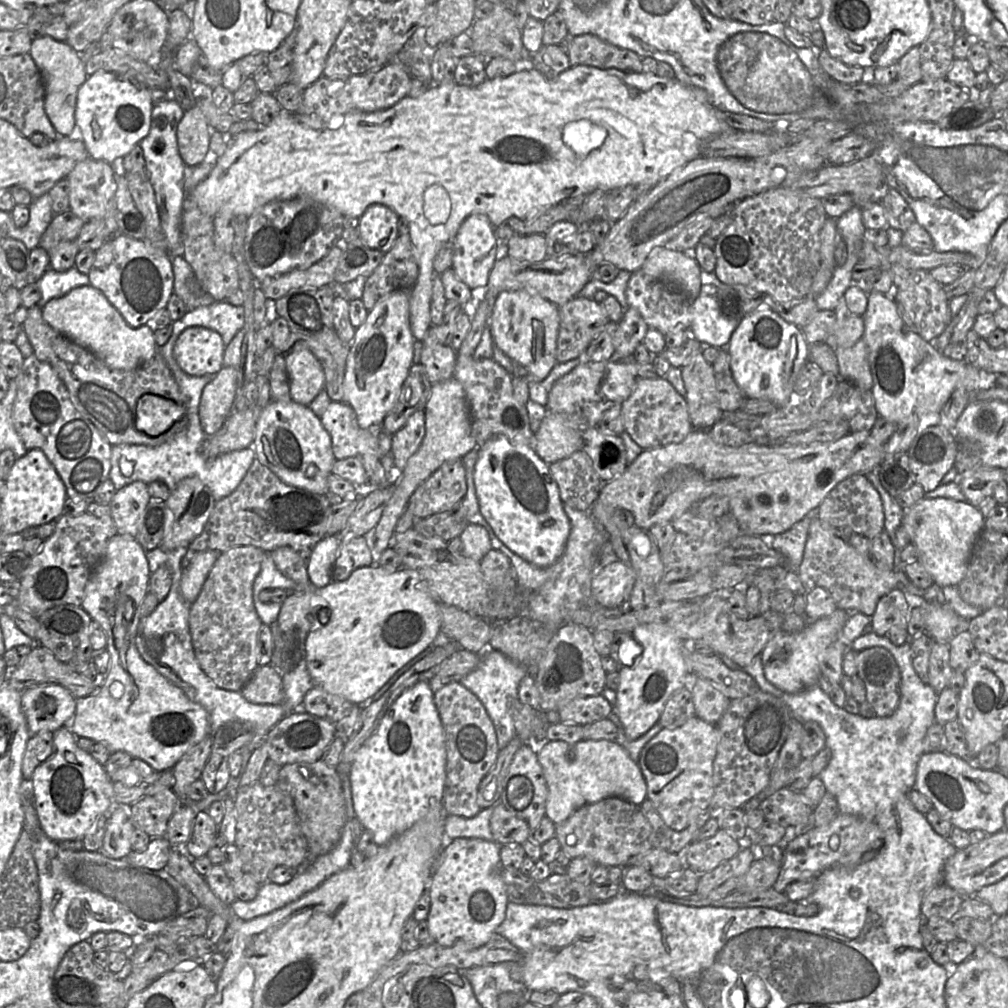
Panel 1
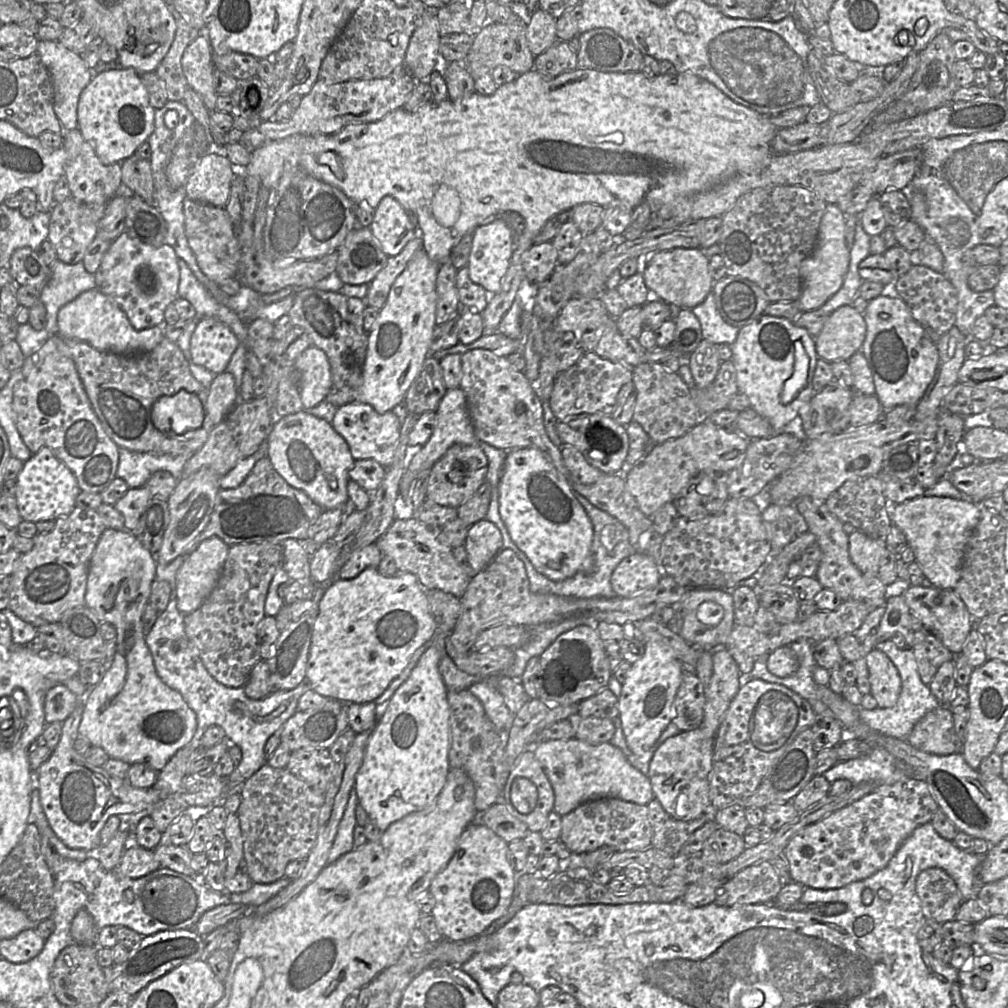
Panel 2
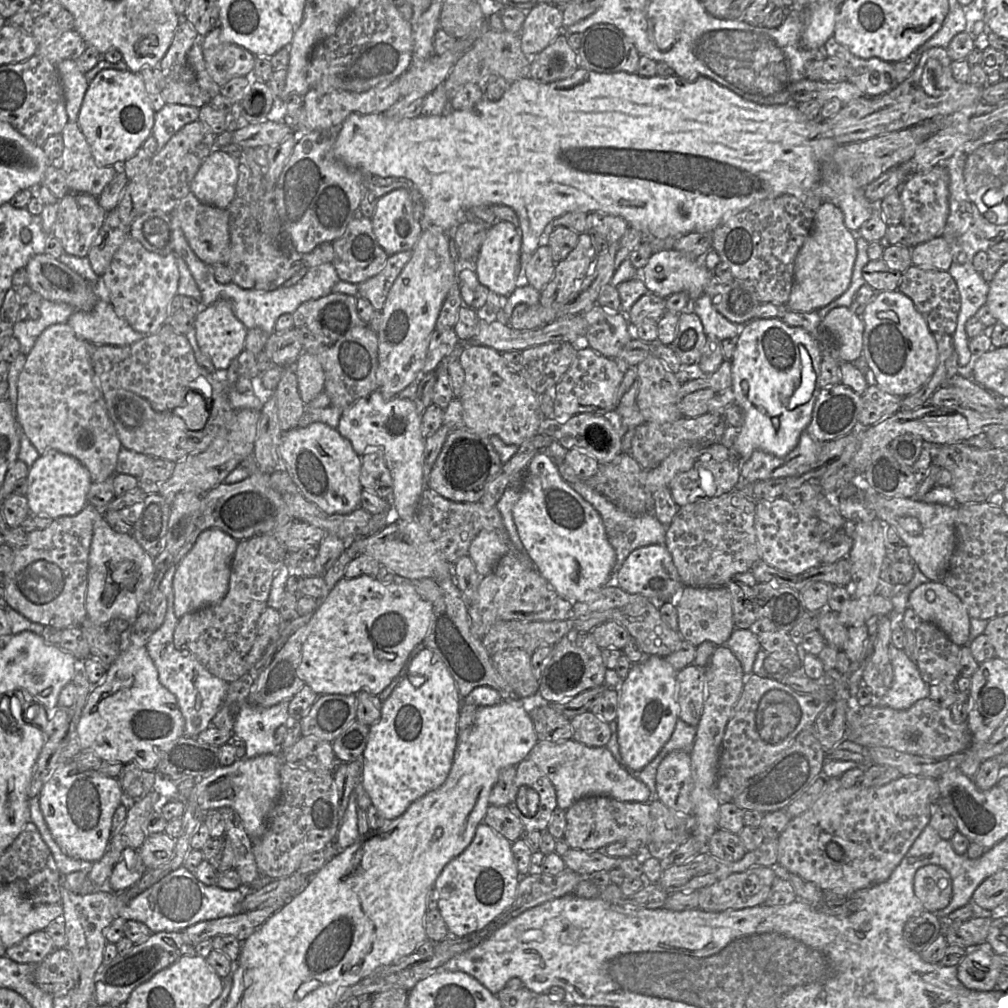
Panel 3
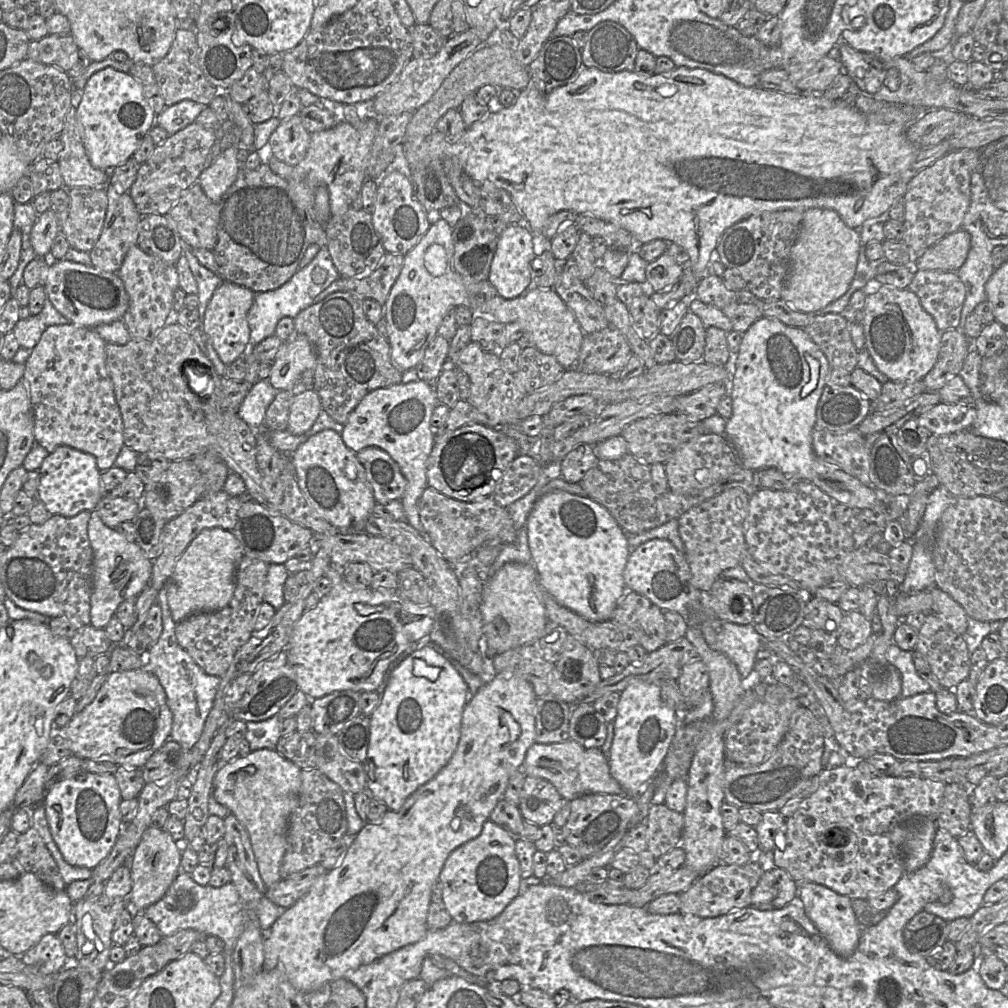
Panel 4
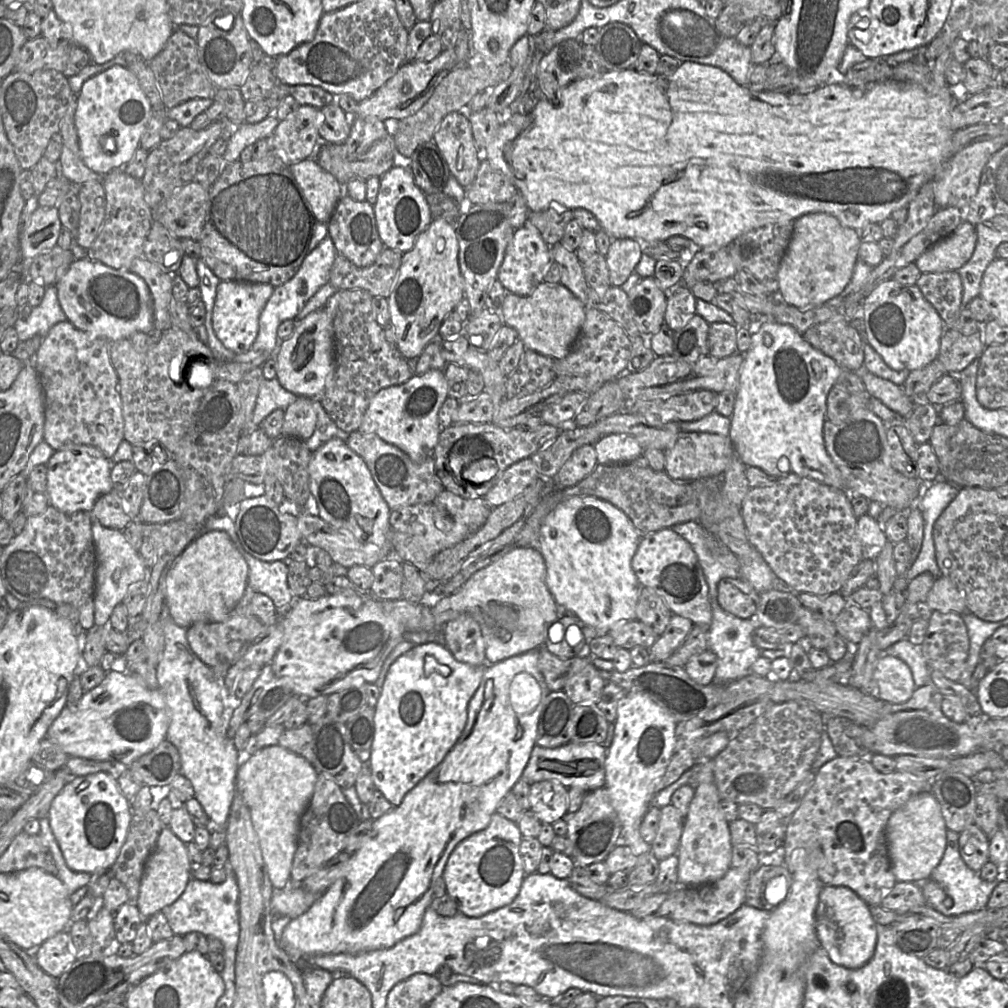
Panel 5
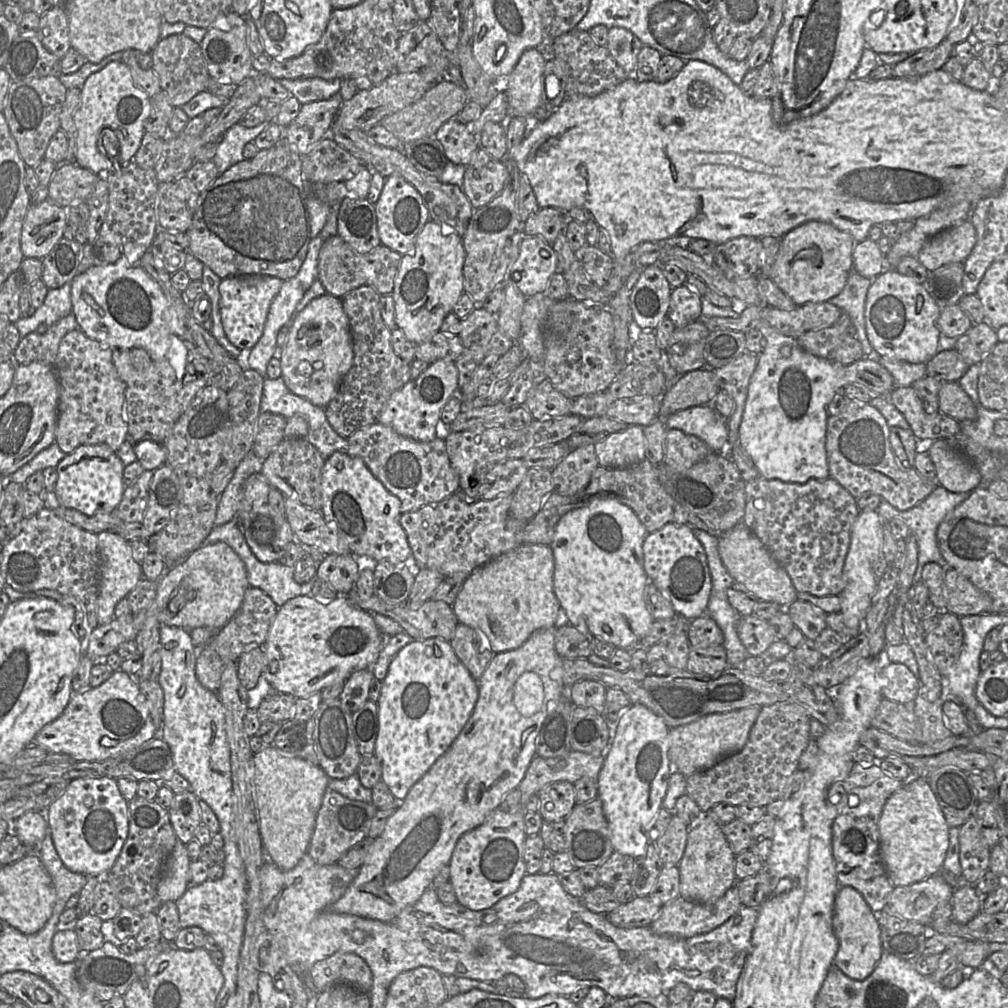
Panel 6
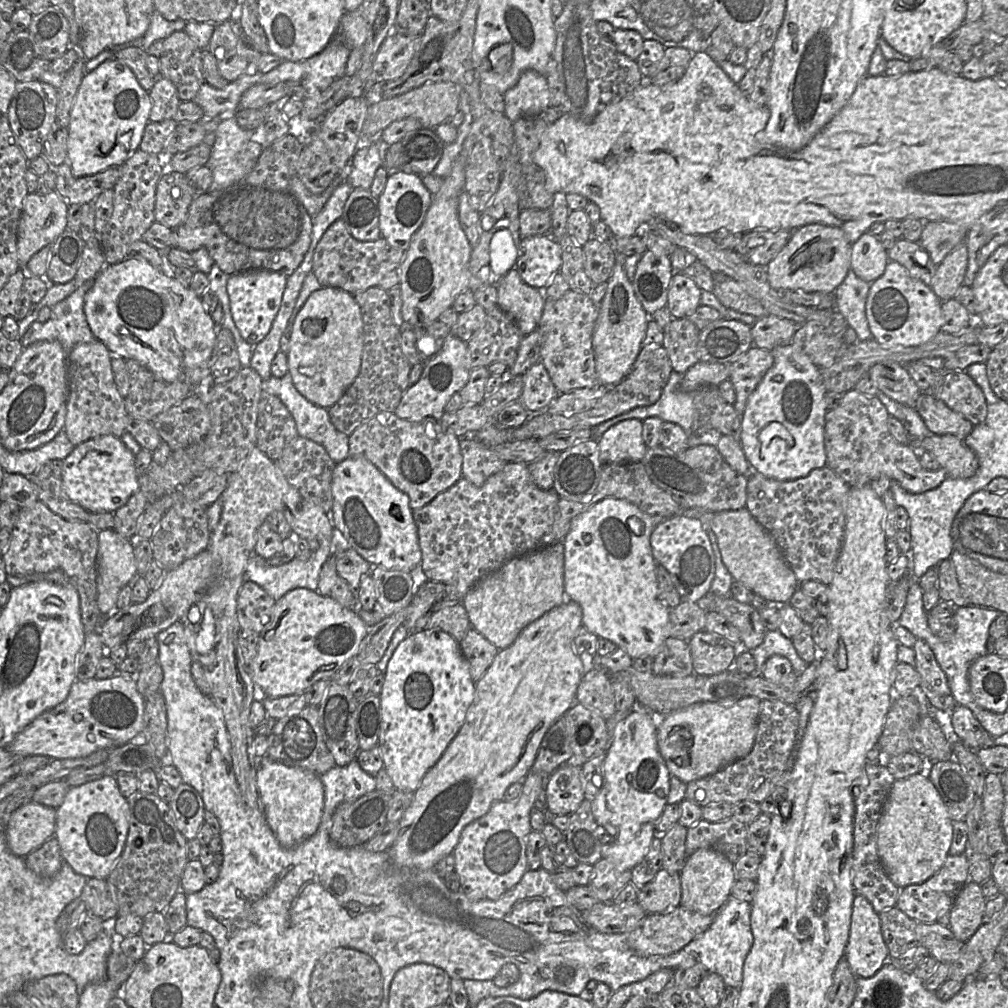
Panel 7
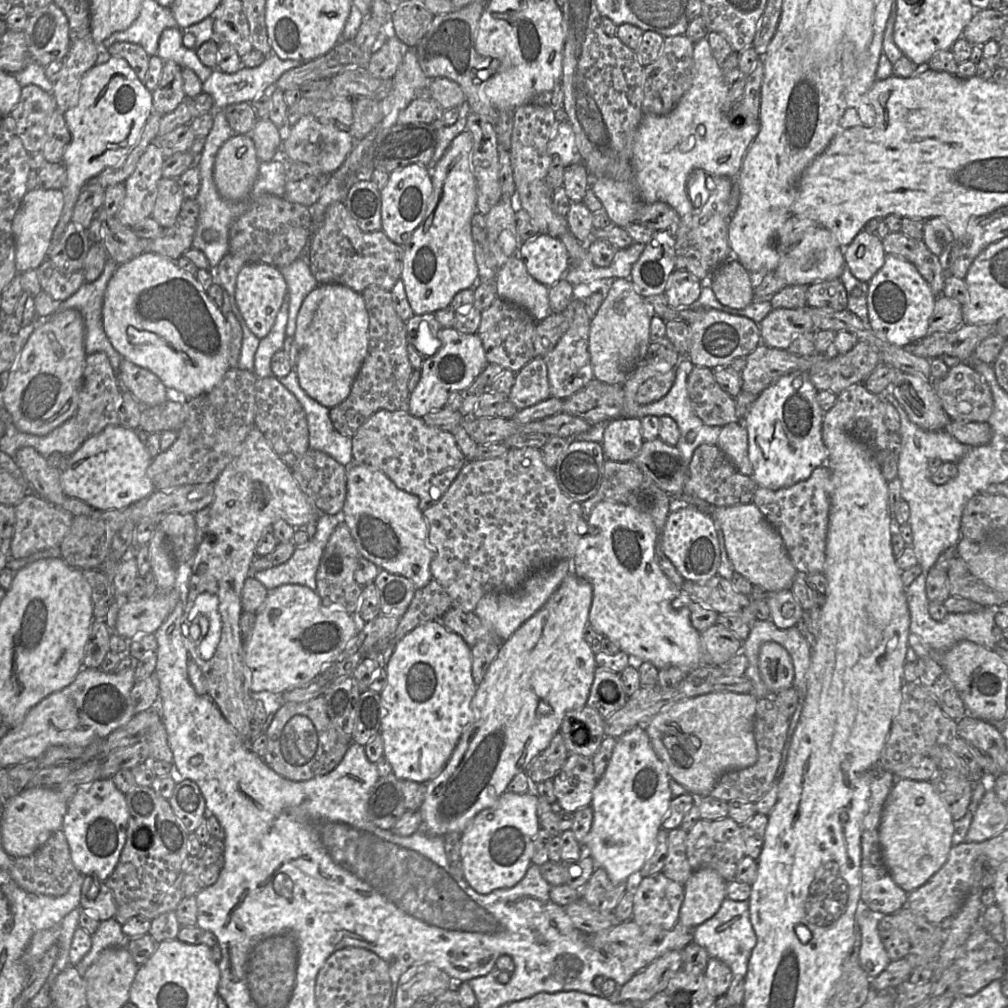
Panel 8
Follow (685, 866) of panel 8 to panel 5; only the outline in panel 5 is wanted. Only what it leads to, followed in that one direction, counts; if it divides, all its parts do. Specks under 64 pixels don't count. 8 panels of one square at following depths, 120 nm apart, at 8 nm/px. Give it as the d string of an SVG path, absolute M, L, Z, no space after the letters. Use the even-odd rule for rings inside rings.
M673 805L660 809L660 821L651 852L658 861L676 855L685 825L685 817Z

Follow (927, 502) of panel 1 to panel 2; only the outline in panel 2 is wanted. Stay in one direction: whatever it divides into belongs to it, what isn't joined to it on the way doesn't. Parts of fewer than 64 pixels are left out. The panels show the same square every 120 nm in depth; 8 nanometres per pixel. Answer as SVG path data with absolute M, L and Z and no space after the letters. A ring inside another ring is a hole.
M924 495L911 499L911 500L907 500L900 504L891 505L891 507L889 507L889 518L892 524L898 527L899 529L901 529L902 532L904 533L908 546L912 549L914 553L915 562L919 565L920 569L922 570L925 579L933 587L939 588L939 589L952 589L953 590L954 587L956 586L961 576L963 557L964 557L964 553L965 553L968 540L980 521L981 507L982 507L982 503L975 504L971 502L970 500L955 500L953 498L945 498L945 497L927 497Z

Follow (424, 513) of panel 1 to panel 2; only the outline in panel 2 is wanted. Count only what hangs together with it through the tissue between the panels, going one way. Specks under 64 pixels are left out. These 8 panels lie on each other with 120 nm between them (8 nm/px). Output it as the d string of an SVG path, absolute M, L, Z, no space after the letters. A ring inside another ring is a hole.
M455 444L432 467L427 499L441 506L457 508L466 502L486 481L488 459L479 444Z

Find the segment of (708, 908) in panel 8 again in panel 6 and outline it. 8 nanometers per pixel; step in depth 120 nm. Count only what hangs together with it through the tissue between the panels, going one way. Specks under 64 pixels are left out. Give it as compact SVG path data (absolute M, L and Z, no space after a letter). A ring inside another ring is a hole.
M701 811L699 815L690 823L688 826L688 832L687 832L687 843L685 846L685 850L683 853L683 856L678 864L679 869L679 893L680 896L688 901L700 903L700 904L707 904L714 902L718 898L722 897L728 889L733 887L737 881L737 878L735 876L734 872L734 861L735 861L735 855L732 853L729 844L721 831L720 825L725 823L718 823L712 816L711 813L708 811Z

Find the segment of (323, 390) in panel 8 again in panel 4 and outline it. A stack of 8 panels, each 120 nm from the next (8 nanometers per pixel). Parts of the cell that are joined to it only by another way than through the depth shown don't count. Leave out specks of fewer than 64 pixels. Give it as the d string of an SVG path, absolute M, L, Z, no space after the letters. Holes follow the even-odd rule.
M294 335L279 349L268 381L277 390L292 391L303 372L314 370L316 357L304 335Z

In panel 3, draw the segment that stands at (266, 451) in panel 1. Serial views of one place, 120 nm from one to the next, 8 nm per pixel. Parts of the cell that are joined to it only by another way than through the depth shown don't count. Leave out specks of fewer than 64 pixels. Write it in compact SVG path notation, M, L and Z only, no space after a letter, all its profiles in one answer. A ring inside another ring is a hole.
M321 422L306 427L297 427L282 435L279 455L286 471L291 476L303 496L328 515L349 514L361 507L360 483L361 456L357 455L352 444L337 429Z

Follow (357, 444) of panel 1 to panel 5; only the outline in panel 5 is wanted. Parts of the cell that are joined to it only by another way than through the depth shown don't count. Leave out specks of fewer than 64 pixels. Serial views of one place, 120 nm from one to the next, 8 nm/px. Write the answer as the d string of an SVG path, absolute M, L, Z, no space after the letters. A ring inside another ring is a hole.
M431 369L422 375L414 374L405 383L384 388L373 397L358 431L375 434L401 449L413 462L422 463L432 456L437 445L443 429L438 421L438 412L447 398L443 370Z

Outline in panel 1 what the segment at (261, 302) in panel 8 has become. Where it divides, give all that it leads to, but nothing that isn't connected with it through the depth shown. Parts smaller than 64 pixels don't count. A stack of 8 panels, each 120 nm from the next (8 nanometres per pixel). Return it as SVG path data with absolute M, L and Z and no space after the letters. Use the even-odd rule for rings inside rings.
M191 326L184 329L176 340L173 357L189 375L214 375L224 366L225 349L222 336L217 331Z

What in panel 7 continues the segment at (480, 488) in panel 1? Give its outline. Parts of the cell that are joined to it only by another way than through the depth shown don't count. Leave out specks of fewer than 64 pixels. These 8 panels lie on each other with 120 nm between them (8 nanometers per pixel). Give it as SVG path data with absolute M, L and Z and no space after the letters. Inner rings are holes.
M604 498L587 511L576 516L570 525L569 532L564 537L564 592L567 600L577 602L582 610L582 626L599 638L607 639L623 649L633 660L641 656L654 657L661 649L664 641L669 638L670 609L658 599L658 583L656 576L657 564L653 558L650 536L658 524L665 520L659 515L650 515L641 511L636 505L618 498Z

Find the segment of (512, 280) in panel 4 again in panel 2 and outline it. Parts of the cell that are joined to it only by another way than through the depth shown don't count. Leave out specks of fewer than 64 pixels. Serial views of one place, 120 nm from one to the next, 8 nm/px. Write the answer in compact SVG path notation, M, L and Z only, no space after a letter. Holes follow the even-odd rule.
M502 218L482 224L473 232L472 247L466 267L469 269L471 281L482 286L489 294L498 293L501 289L502 280L514 251L515 237L516 234Z

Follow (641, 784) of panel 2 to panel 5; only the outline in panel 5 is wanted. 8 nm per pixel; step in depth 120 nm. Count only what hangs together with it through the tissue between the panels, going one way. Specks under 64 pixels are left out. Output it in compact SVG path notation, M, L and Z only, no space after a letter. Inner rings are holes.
M573 744L549 749L535 745L521 779L528 784L540 781L558 781L566 788L577 787L586 792L605 786L606 747L602 744Z

